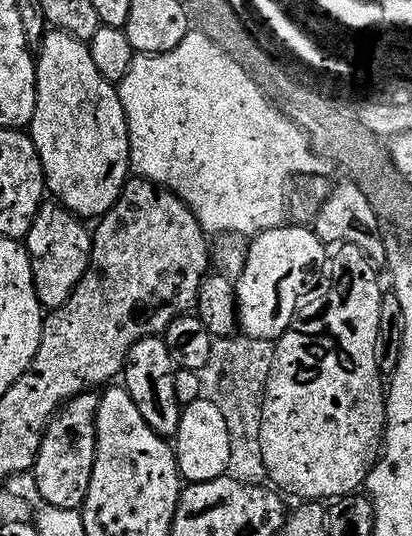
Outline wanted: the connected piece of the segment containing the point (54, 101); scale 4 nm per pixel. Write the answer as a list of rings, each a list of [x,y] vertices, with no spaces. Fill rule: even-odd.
[[[54,29],[49,32],[41,40],[42,52],[37,52],[37,72],[38,72],[38,86],[36,88],[36,100],[38,99],[38,108],[34,111],[34,120],[31,121],[28,127],[28,134],[32,139],[38,135],[38,141],[34,144],[36,149],[42,147],[42,154],[38,156],[38,160],[46,159],[46,164],[42,167],[50,167],[50,173],[45,178],[46,186],[49,194],[55,195],[57,202],[65,207],[71,215],[81,217],[83,220],[91,221],[97,215],[102,215],[105,211],[113,212],[115,206],[120,199],[120,192],[126,187],[128,183],[128,172],[130,168],[130,143],[129,143],[129,126],[126,124],[125,109],[122,106],[120,97],[118,96],[118,87],[115,86],[111,80],[105,79],[100,73],[100,69],[96,65],[94,55],[90,52],[89,46],[85,42],[79,41],[73,35],[61,30]]]

